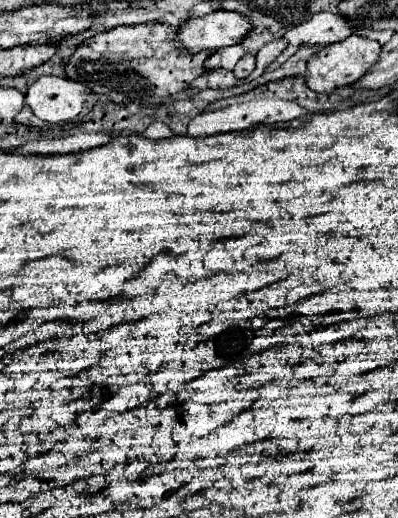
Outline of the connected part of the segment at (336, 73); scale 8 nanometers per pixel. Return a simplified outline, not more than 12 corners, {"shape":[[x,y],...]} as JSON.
{"shape":[[352,34],[308,60],[306,84],[332,92],[376,64],[380,44]]}

